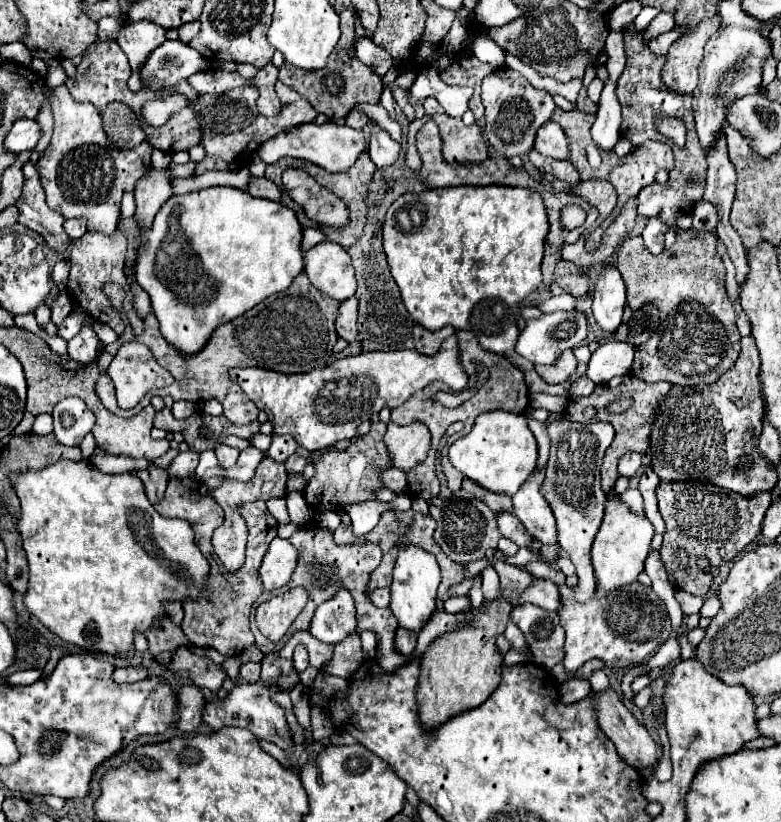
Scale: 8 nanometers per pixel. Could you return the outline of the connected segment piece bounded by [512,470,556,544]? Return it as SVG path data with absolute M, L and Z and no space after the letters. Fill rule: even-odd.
M544 470L530 476L522 488L512 496L514 514L522 520L530 536L542 544L556 542L556 522L550 506L540 494L540 484L544 480Z

